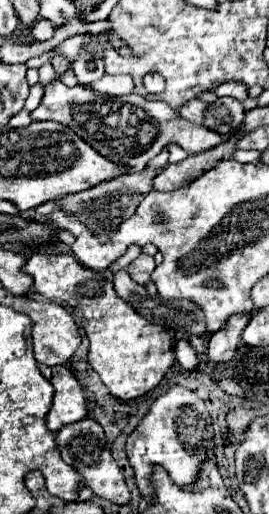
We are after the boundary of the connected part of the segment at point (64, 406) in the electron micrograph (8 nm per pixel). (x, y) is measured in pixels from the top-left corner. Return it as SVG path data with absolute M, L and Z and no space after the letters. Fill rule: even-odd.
M66 365L40 367L42 375L54 385L54 403L48 413L48 429L58 433L64 425L76 423L88 415L86 397L82 385Z

